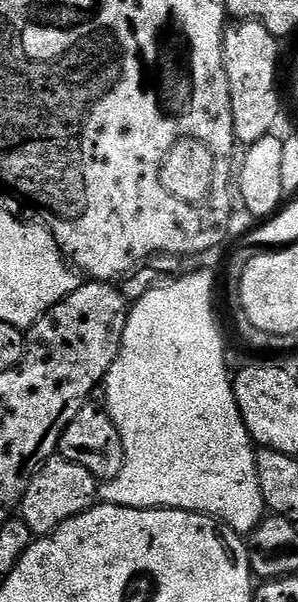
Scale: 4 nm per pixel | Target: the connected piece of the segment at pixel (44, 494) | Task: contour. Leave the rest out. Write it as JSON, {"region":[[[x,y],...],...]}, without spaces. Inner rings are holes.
{"region":[[[52,456],[31,475],[31,481],[27,484],[27,491],[23,493],[21,503],[22,520],[32,535],[53,534],[61,524],[84,514],[96,505],[99,488],[100,483],[92,474],[85,472],[81,464],[73,464],[64,458]]]}

